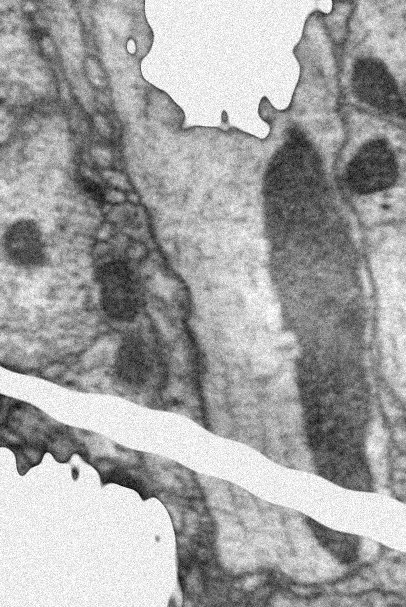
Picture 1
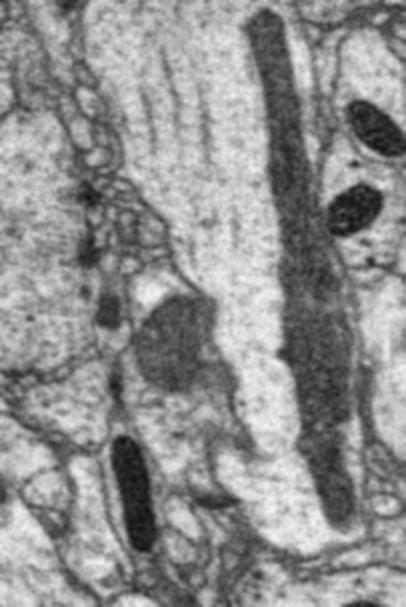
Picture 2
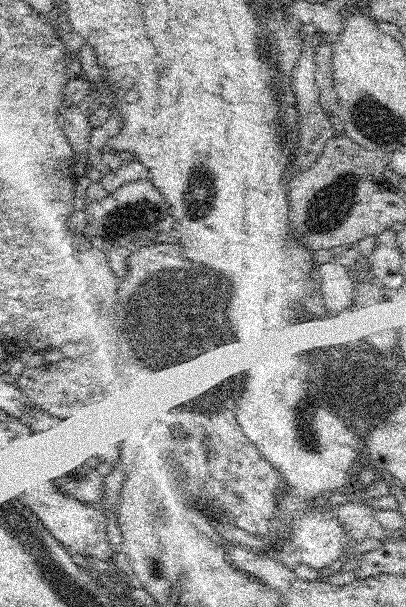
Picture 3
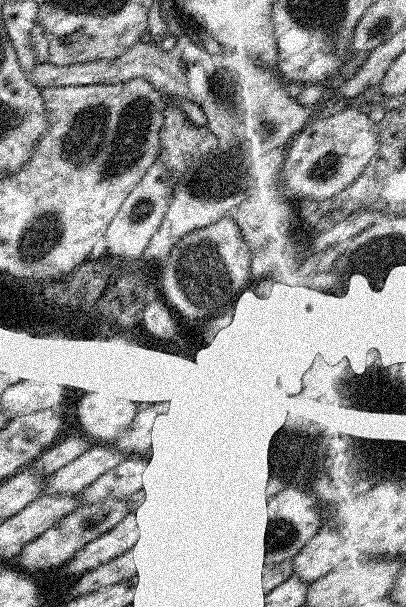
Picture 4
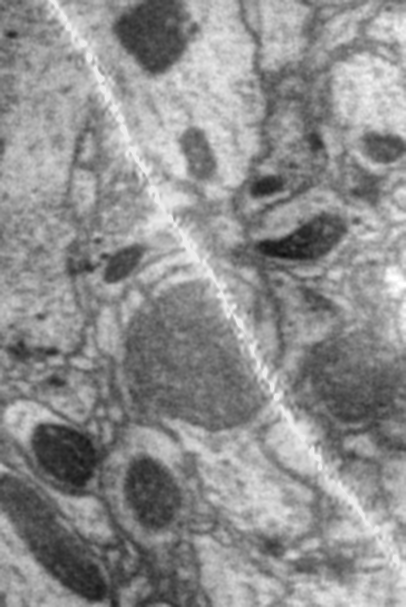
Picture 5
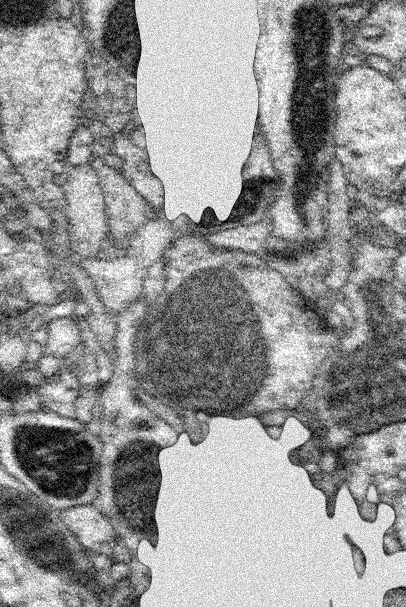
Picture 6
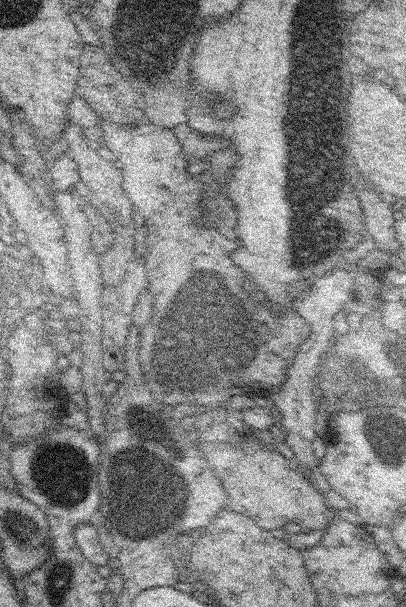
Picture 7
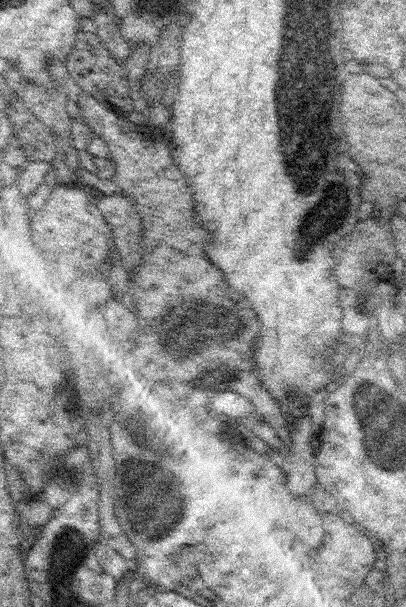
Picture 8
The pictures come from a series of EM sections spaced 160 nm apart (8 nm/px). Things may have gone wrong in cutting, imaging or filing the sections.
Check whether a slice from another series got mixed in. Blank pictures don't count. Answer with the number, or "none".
4

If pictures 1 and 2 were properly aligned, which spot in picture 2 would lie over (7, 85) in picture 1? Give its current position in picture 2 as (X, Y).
(0, 107)

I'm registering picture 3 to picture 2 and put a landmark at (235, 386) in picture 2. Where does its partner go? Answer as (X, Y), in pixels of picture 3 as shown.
(230, 388)

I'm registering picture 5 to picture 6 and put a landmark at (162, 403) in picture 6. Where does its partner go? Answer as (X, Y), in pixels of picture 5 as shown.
(161, 413)

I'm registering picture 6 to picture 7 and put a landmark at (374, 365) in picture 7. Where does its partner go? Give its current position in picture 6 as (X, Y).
(387, 370)

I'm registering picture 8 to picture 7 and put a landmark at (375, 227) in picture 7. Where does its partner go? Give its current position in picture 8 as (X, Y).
(363, 211)

